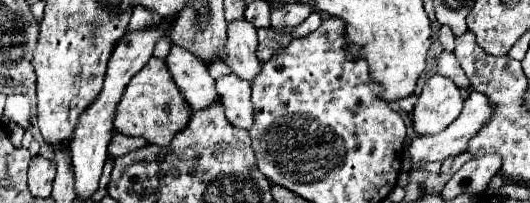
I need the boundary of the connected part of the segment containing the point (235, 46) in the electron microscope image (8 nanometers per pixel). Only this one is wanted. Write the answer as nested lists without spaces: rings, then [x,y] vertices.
[[[238,20],[228,26],[228,40],[222,58],[234,74],[248,82],[252,82],[252,78],[258,76],[258,70],[262,68],[260,60],[256,58],[256,46],[256,28],[250,22]]]

